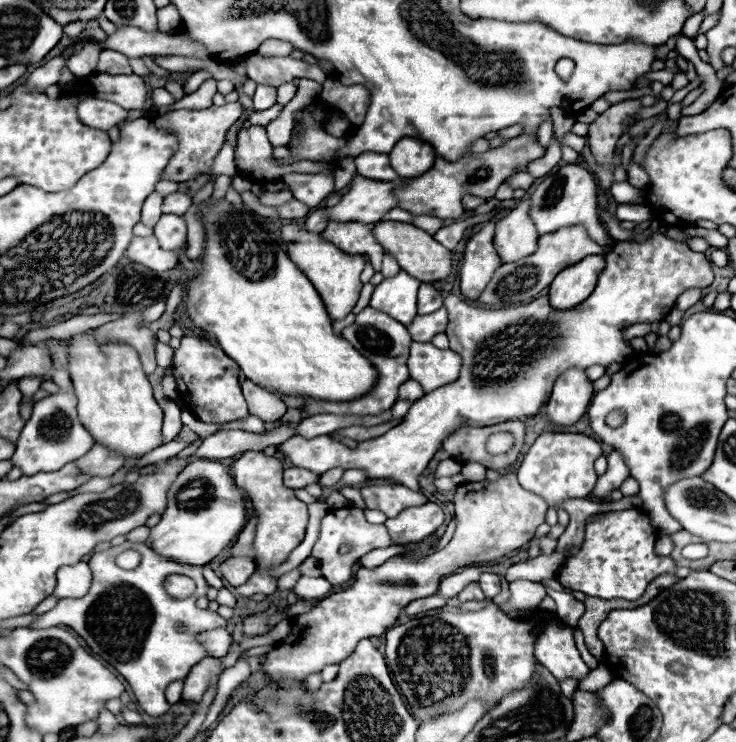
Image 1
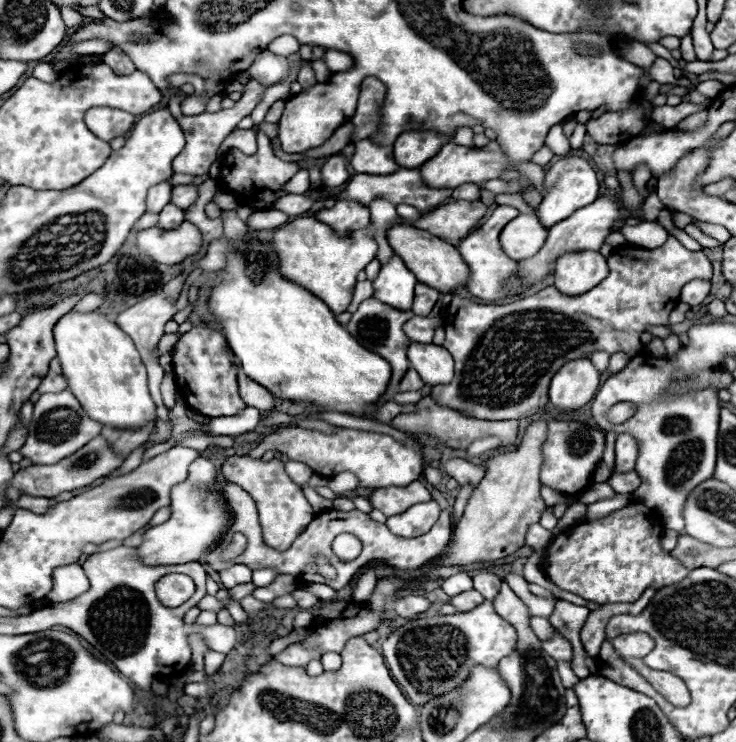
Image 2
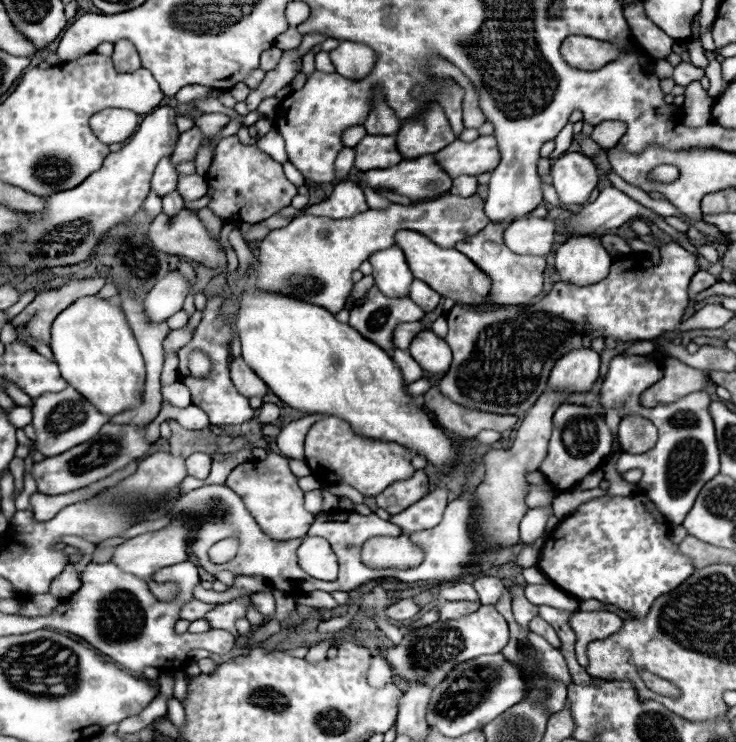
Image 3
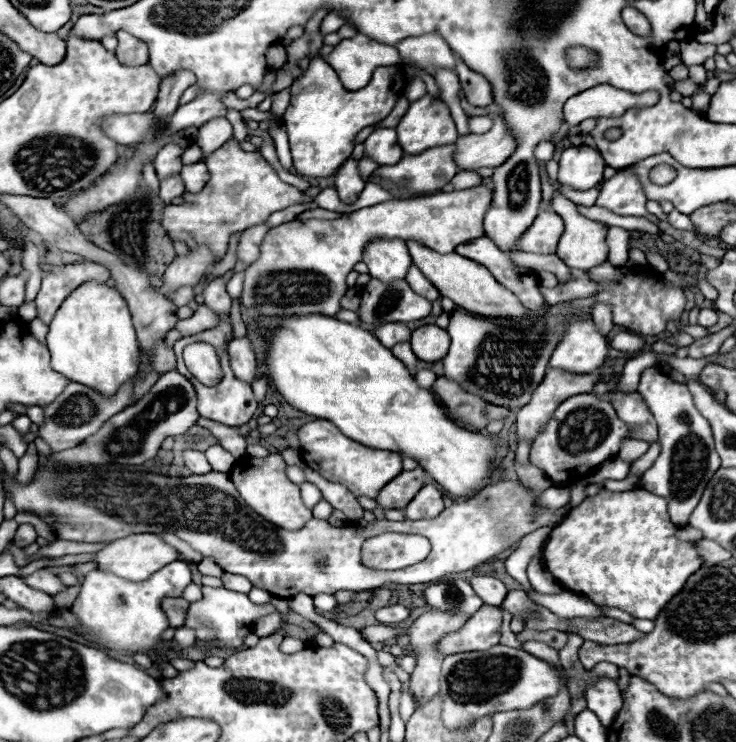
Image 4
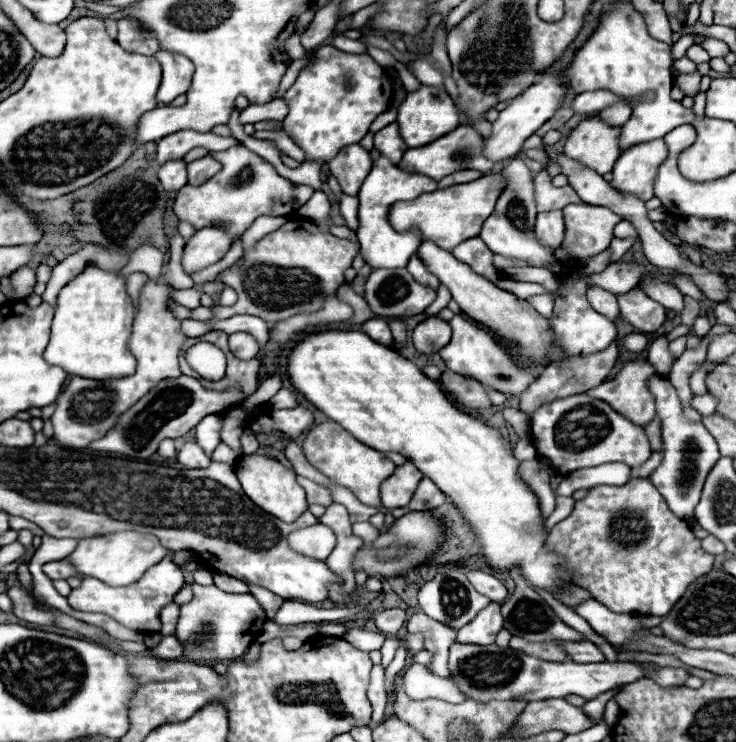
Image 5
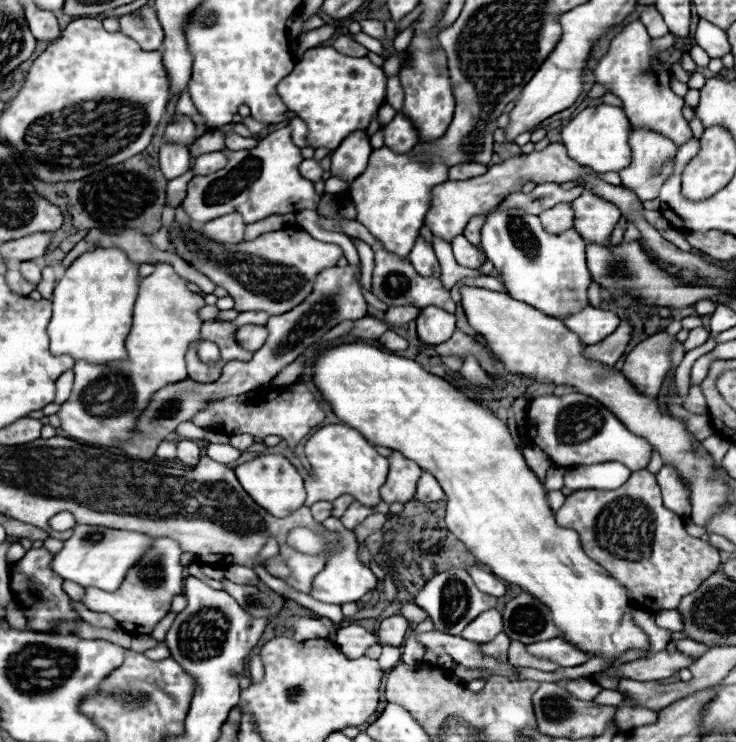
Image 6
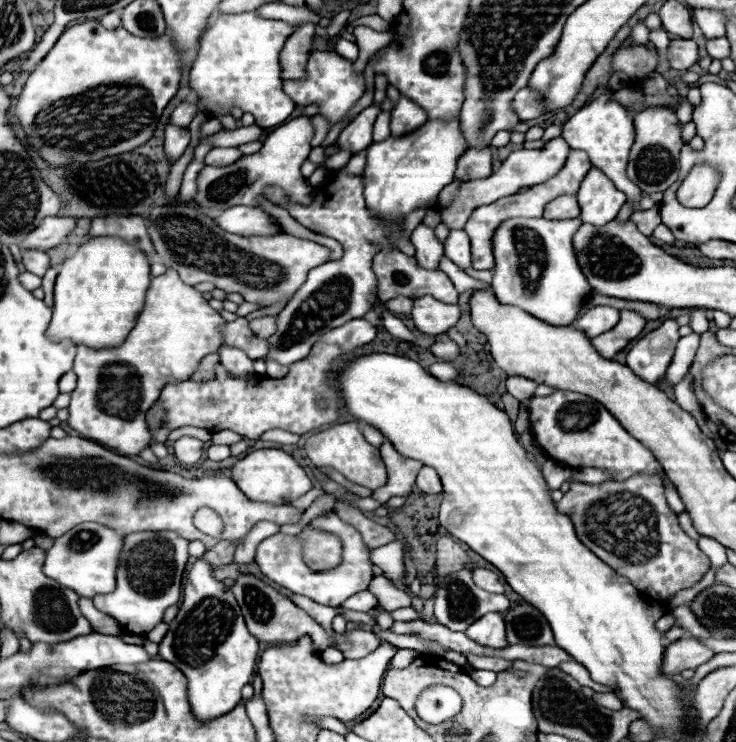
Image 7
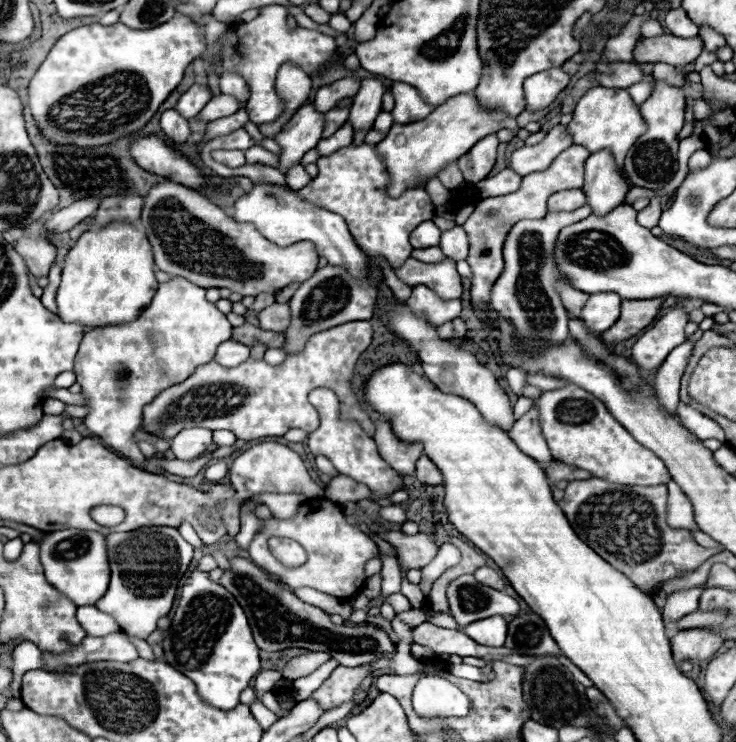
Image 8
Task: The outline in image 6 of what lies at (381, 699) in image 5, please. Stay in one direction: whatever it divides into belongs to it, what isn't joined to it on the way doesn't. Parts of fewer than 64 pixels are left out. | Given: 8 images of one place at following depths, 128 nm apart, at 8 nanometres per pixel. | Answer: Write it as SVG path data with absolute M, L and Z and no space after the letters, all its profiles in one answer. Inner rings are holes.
M377 636L378 644L382 646L382 654L378 659L380 665L380 672L382 672L382 676L386 676L386 672L388 670L392 670L392 665L395 665L397 662L401 660L401 654L399 648L388 646L384 644Z

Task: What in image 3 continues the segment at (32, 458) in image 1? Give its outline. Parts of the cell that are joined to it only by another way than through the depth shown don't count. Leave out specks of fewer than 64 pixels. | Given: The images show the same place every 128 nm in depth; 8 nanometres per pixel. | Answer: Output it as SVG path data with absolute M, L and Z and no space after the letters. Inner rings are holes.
M72 386L58 394L42 394L34 402L34 420L32 426L36 430L36 450L42 452L46 458L62 454L80 442L92 438L100 426L104 426L110 418L100 414L84 396L80 396Z

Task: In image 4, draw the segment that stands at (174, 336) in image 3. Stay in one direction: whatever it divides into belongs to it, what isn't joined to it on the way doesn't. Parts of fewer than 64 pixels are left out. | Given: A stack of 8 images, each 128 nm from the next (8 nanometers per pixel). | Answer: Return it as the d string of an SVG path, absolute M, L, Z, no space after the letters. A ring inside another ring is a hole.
M200 306L200 308L194 312L194 316L186 318L186 320L180 320L180 322L174 326L174 330L178 330L178 332L182 334L182 338L184 338L184 336L196 334L196 332L200 332L200 330L212 328L216 322L218 322L218 316L216 316L212 310Z

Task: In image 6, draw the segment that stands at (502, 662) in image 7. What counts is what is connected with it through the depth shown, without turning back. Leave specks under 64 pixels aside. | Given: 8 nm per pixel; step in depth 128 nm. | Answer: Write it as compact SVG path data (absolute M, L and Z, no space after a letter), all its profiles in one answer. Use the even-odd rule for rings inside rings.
M500 632L492 642L484 644L482 648L484 648L484 654L488 654L488 656L506 658L506 654L508 654L508 644L510 644L510 638L508 638L504 632Z

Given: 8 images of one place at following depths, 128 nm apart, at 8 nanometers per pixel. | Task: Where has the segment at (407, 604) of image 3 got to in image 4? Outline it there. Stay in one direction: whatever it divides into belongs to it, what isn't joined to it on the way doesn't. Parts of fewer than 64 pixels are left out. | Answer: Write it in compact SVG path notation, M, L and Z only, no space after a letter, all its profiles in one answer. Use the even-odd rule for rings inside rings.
M394 604L394 606L384 606L376 612L376 618L380 624L398 624L402 620L406 620L410 616L410 608L402 606L402 604Z

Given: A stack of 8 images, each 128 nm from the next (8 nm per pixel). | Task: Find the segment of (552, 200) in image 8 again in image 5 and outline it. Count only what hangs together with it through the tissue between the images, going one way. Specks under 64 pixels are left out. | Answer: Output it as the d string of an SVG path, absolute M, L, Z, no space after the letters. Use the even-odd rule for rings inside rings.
M562 210L540 212L536 220L536 238L544 242L544 246L560 246L564 238L564 218Z

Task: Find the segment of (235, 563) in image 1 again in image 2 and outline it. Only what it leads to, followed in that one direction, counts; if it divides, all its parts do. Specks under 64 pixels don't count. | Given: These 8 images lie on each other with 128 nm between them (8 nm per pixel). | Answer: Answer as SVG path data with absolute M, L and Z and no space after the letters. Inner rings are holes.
M236 564L236 566L228 568L228 570L222 570L220 578L222 578L222 584L226 588L234 588L234 586L238 586L242 582L250 582L252 580L252 570L248 566L244 566L244 564Z

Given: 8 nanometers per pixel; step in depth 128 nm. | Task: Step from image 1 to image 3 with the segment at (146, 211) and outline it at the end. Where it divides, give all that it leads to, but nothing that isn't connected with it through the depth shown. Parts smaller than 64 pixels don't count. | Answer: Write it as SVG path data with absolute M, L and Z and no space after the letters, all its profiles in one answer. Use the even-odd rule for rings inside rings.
M162 158L160 166L156 166L156 172L154 172L154 178L152 178L152 190L160 198L164 198L172 190L176 190L176 182L178 182L176 168L170 164L170 158Z

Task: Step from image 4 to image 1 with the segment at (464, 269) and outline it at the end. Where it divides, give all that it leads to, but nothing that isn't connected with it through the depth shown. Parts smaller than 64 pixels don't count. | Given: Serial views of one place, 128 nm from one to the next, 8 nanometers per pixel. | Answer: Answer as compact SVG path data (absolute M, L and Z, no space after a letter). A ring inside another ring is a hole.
M388 220L388 222L376 222L372 228L372 234L374 234L376 242L384 248L384 252L390 254L400 264L400 268L406 270L410 276L414 276L422 282L436 282L436 280L444 280L450 274L450 268L452 268L450 250L444 248L442 244L438 244L424 230L420 230L412 224Z

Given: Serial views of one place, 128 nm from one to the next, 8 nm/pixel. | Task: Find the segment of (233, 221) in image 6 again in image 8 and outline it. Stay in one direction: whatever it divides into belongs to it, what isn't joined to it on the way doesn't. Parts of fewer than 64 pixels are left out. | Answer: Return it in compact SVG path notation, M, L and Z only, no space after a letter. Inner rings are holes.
M256 184L252 188L252 192L244 194L234 204L234 214L232 216L236 218L236 222L254 224L256 230L264 238L268 238L268 240L272 240L274 244L280 244L280 246L290 246L290 244L302 242L302 240L310 240L316 246L318 256L328 258L328 264L332 264L332 266L346 266L346 270L352 276L358 276L358 278L366 276L364 270L368 270L368 258L354 244L352 236L348 234L346 222L338 214L334 214L334 212L316 208L310 202L300 200L290 190L284 190L284 188L276 186L276 184L264 184L264 186Z

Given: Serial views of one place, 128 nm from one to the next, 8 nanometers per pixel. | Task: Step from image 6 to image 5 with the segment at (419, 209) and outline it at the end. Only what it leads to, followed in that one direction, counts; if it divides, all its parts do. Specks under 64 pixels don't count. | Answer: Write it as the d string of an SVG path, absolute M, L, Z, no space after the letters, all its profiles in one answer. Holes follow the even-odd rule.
M380 158L378 162L374 162L370 174L366 176L358 198L360 198L360 210L358 210L358 242L360 242L360 254L364 258L364 262L372 268L406 268L408 258L416 252L416 248L420 246L420 234L416 232L396 232L392 230L390 222L388 222L388 208L392 206L392 202L398 200L414 200L424 192L434 192L436 190L436 182L432 178L420 176L420 174L408 174L404 170L400 170L396 164L390 164L386 158Z

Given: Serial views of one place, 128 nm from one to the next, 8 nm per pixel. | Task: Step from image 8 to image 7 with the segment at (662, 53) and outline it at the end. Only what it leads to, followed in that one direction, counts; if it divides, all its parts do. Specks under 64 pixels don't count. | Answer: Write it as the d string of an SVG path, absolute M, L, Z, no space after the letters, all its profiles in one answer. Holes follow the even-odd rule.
M672 40L668 48L668 60L674 70L688 70L696 64L698 48L692 40ZM634 46L614 54L612 70L626 72L630 78L642 78L644 74L654 70L654 60L656 60L656 54L646 50L646 46Z

